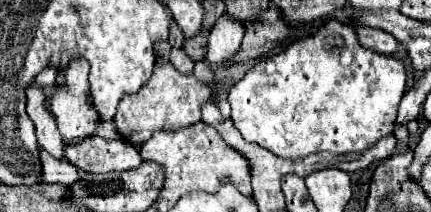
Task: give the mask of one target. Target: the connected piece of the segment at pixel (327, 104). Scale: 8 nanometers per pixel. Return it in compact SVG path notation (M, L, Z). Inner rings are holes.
M336 19L326 21L324 25L320 25L314 33L292 41L284 51L280 51L278 55L270 57L268 61L258 61L252 69L248 69L248 73L230 89L228 95L228 103L232 105L232 121L234 127L240 131L240 135L244 137L244 141L248 143L256 143L268 151L272 151L274 155L282 157L282 159L298 159L298 157L306 157L310 153L320 153L320 151L330 151L330 153L354 153L354 151L364 151L368 147L372 147L374 143L378 143L382 137L390 135L394 131L394 121L398 115L398 105L400 99L404 95L404 87L406 87L406 67L402 61L364 49L356 37L356 29L352 25L344 25Z

